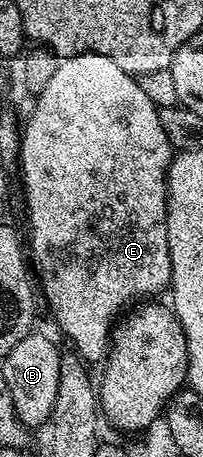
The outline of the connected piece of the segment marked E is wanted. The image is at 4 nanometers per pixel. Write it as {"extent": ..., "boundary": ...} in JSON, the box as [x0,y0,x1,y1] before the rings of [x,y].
{"extent":[19,52,175,362],"boundary":[[[88,52],[87,54],[79,54],[78,56],[64,57],[63,70],[58,70],[58,72],[48,80],[47,87],[45,87],[42,92],[36,93],[35,100],[37,100],[37,105],[34,106],[33,113],[29,116],[29,121],[27,121],[26,124],[24,121],[23,124],[23,131],[21,133],[21,155],[19,157],[21,180],[25,183],[25,208],[29,211],[29,240],[27,236],[27,248],[31,253],[31,264],[35,269],[35,276],[39,281],[40,291],[41,288],[45,291],[45,300],[49,303],[49,312],[53,315],[54,322],[61,327],[62,334],[65,335],[71,343],[73,343],[72,351],[86,362],[92,362],[92,360],[98,360],[98,362],[101,362],[106,359],[107,353],[111,347],[113,325],[118,317],[120,317],[126,309],[130,306],[136,305],[138,302],[145,302],[150,298],[160,297],[157,295],[159,295],[164,288],[166,291],[166,289],[170,287],[171,254],[169,253],[169,247],[167,246],[167,222],[165,221],[165,213],[167,211],[167,177],[169,174],[169,163],[173,161],[175,149],[167,138],[167,130],[163,130],[163,122],[161,121],[161,114],[157,105],[151,102],[151,98],[147,98],[147,94],[143,94],[140,79],[130,76],[128,72],[119,70],[119,66],[115,66],[115,62],[111,62],[111,58],[107,58],[103,54]]]}

